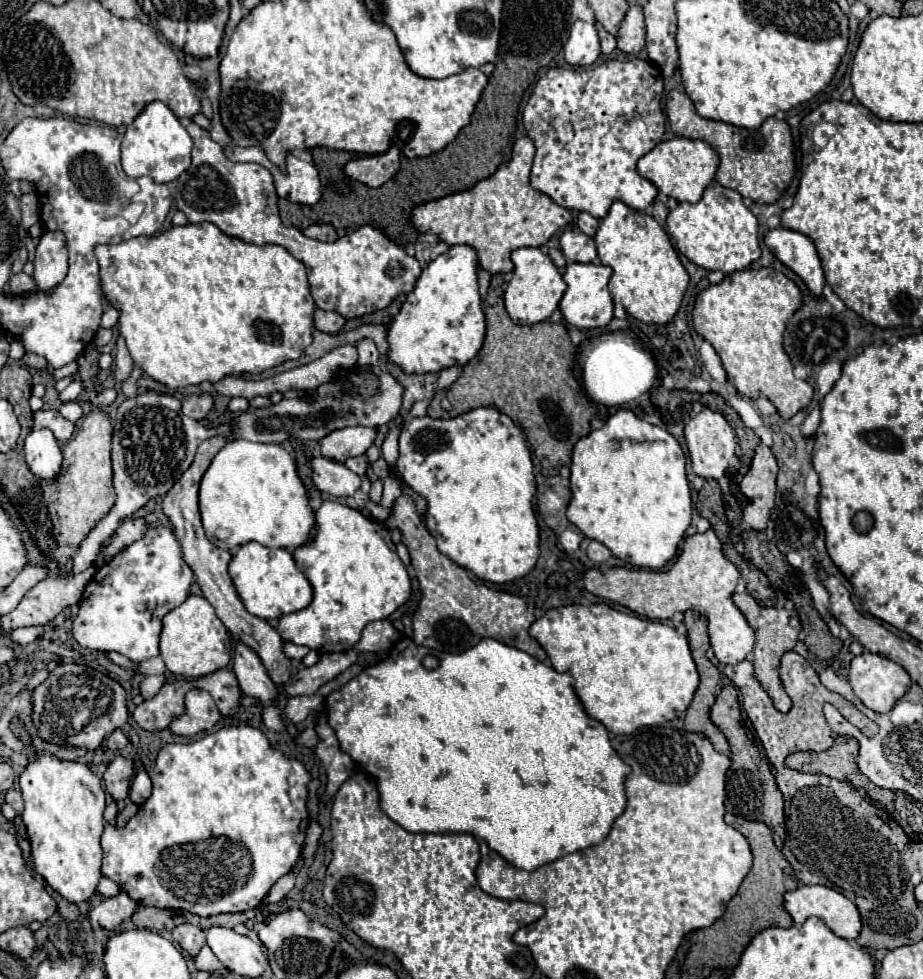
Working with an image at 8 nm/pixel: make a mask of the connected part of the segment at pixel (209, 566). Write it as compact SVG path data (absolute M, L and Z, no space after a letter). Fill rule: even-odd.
M211 437L207 441L203 441L197 449L197 455L195 455L195 461L191 463L191 467L181 475L181 479L171 487L171 491L163 497L163 513L167 515L167 519L171 521L173 525L173 531L175 531L175 537L181 545L181 551L183 551L183 559L185 563L193 569L195 577L197 577L197 585L201 587L203 591L203 597L215 607L219 619L223 621L223 625L233 633L237 635L245 645L249 645L251 649L255 649L255 653L261 657L263 665L267 667L267 673L269 677L275 681L275 683L287 683L289 677L291 677L291 661L285 657L283 653L283 639L281 635L261 617L255 617L251 615L243 601L239 599L233 583L231 583L231 577L227 573L227 565L231 561L231 553L225 551L225 549L219 549L215 547L205 531L203 531L203 525L201 525L201 515L199 515L199 501L197 501L197 491L199 491L199 481L203 477L203 473L207 471L211 459L217 455L217 451L229 443L231 439L227 437ZM279 669L283 669L283 673L277 673Z

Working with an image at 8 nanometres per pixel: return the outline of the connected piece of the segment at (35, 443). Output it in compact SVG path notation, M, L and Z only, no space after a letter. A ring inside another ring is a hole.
M49 429L31 431L25 439L25 461L39 479L53 479L61 471L61 449Z

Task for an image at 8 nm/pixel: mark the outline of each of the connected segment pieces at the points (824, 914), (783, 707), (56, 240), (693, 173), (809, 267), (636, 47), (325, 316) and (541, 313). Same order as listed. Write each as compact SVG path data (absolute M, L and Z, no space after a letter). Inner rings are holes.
M801 885L795 891L787 891L783 907L793 917L795 925L801 925L809 917L819 917L841 939L853 941L861 933L861 917L859 917L859 911L857 911L855 903L851 903L845 895L841 895L841 893L837 893L837 891L829 889L829 887L823 887L823 885Z
M735 593L733 603L739 607L739 611L745 615L749 625L755 631L755 649L753 649L753 669L757 681L763 685L765 693L773 699L773 705L781 711L787 713L791 709L791 699L785 693L781 679L779 679L779 659L785 651L791 651L797 643L797 635L801 631L801 623L797 617L797 611L787 611L787 609L775 609L775 607L761 607L749 593Z
M45 231L35 253L35 283L41 291L51 291L67 275L67 243L61 231Z
M675 137L669 141L657 143L647 155L637 161L639 173L649 179L661 193L673 197L677 201L697 203L705 191L705 187L713 181L719 165L717 153L705 141L693 141L685 137Z
M779 227L771 229L765 235L765 245L785 267L789 267L795 275L803 279L811 295L815 295L817 299L823 295L825 277L821 261L813 241L807 235Z
M631 7L617 31L617 47L623 53L639 53L645 47L645 19L641 7Z
M315 309L315 315L313 315L313 323L315 323L315 329L323 331L323 333L337 333L345 319L335 313L335 311L323 311L323 309Z
M515 249L511 253L513 261L513 277L505 289L505 309L509 317L519 325L533 325L539 321L547 321L551 313L559 307L559 301L567 289L559 269L553 265L549 255L541 253L539 249Z

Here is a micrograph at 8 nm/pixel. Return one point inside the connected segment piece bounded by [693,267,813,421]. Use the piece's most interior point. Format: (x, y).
(743, 317)

